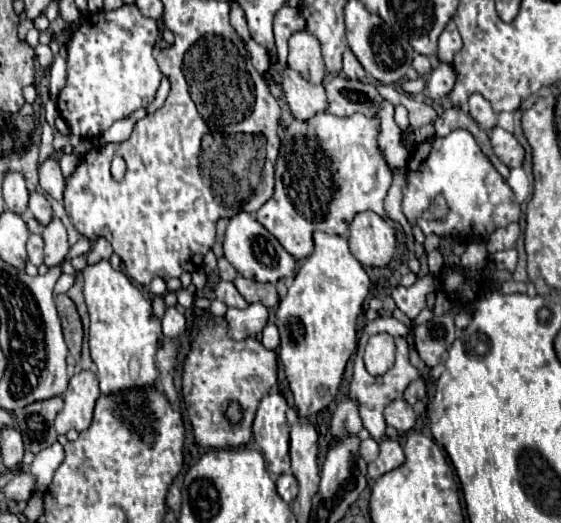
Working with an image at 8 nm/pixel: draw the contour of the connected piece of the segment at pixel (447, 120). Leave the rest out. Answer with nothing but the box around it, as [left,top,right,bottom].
[434,107,508,179]

